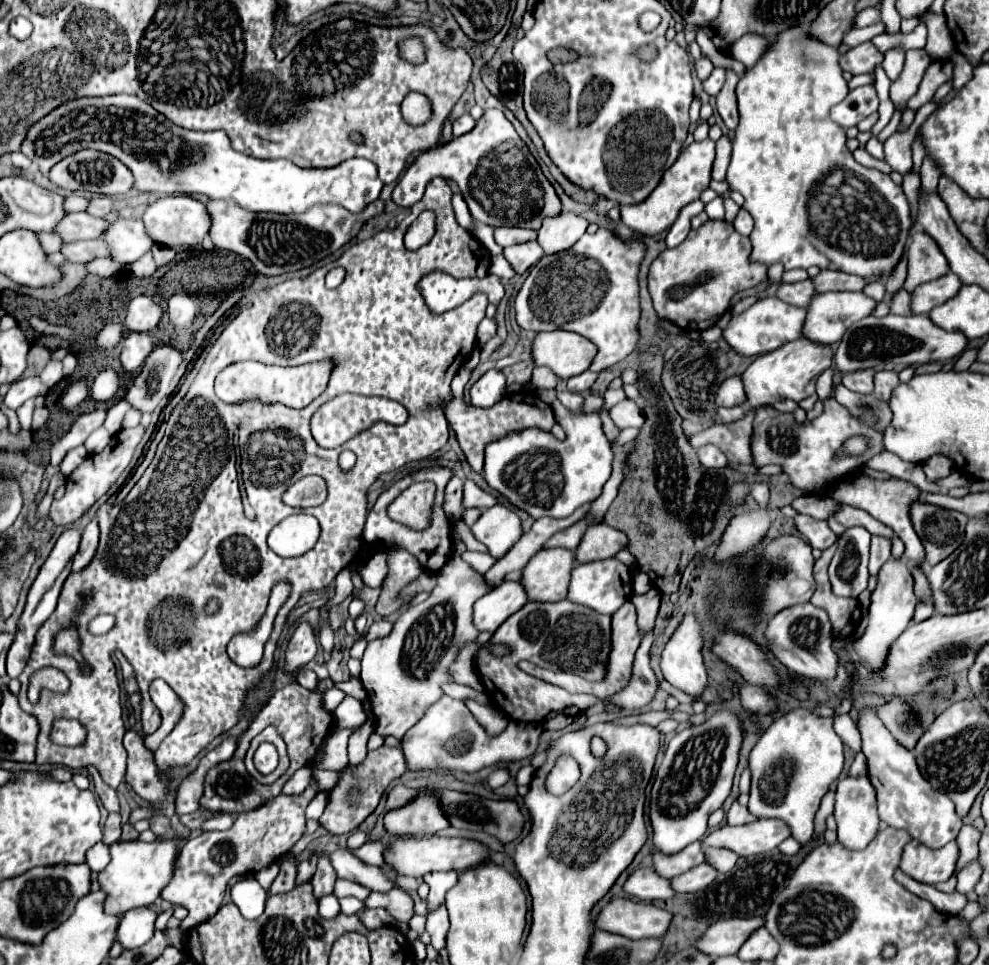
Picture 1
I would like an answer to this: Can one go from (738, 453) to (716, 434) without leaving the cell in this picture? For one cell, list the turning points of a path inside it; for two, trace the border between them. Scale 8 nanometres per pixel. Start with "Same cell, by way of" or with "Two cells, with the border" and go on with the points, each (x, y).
Same cell, by way of (724, 445)

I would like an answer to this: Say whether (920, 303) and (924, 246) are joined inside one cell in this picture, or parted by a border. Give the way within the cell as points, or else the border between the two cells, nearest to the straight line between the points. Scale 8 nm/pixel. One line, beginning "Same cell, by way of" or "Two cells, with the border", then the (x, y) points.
Two cells, with the border (910, 295), (913, 295), (914, 291), (919, 286), (922, 286), (927, 282), (937, 280), (937, 278), (945, 276), (945, 274), (948, 274), (950, 271)

